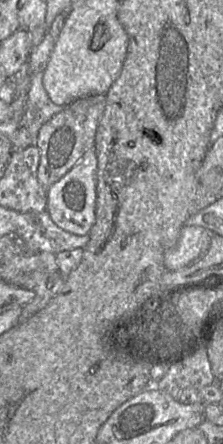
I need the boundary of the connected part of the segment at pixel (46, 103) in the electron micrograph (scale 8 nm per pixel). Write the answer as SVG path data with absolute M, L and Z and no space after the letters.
M43 72L34 73L31 75L26 108L20 126L28 129L35 144L41 126L64 108L65 106L56 105L50 100L43 85Z

